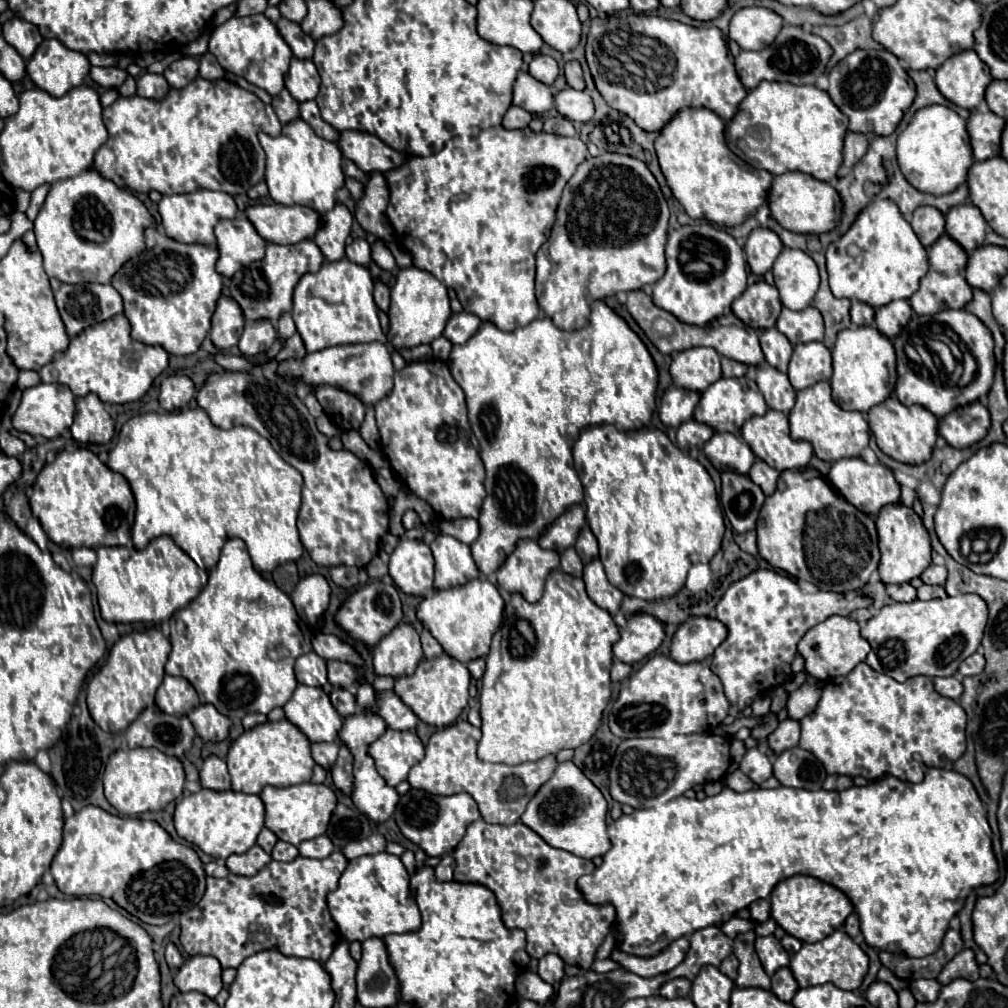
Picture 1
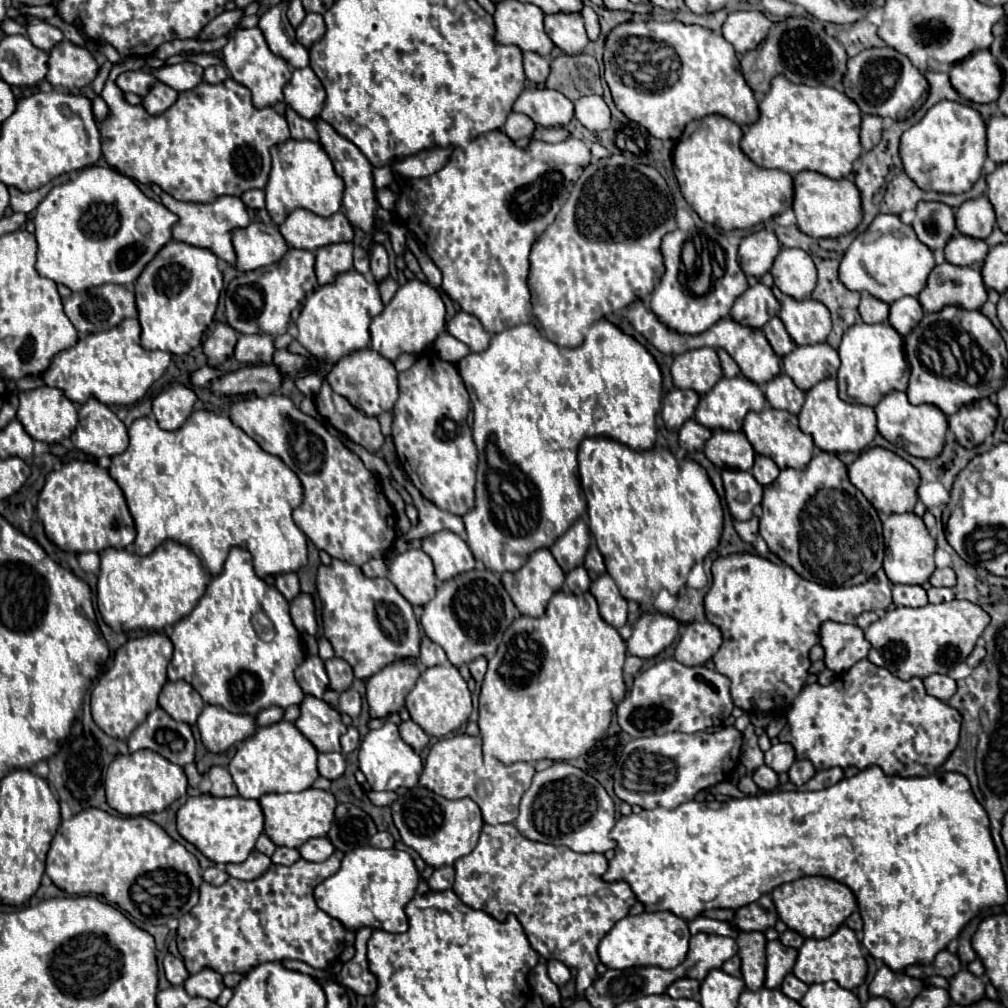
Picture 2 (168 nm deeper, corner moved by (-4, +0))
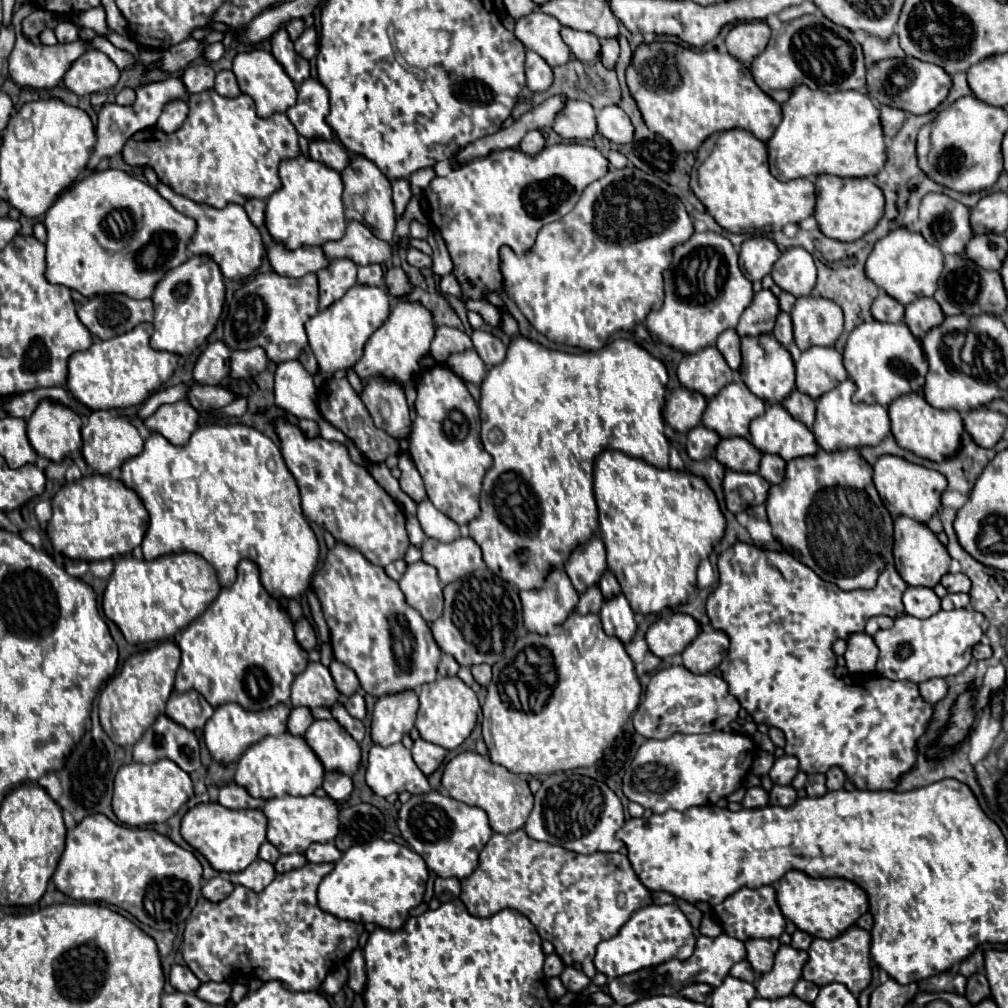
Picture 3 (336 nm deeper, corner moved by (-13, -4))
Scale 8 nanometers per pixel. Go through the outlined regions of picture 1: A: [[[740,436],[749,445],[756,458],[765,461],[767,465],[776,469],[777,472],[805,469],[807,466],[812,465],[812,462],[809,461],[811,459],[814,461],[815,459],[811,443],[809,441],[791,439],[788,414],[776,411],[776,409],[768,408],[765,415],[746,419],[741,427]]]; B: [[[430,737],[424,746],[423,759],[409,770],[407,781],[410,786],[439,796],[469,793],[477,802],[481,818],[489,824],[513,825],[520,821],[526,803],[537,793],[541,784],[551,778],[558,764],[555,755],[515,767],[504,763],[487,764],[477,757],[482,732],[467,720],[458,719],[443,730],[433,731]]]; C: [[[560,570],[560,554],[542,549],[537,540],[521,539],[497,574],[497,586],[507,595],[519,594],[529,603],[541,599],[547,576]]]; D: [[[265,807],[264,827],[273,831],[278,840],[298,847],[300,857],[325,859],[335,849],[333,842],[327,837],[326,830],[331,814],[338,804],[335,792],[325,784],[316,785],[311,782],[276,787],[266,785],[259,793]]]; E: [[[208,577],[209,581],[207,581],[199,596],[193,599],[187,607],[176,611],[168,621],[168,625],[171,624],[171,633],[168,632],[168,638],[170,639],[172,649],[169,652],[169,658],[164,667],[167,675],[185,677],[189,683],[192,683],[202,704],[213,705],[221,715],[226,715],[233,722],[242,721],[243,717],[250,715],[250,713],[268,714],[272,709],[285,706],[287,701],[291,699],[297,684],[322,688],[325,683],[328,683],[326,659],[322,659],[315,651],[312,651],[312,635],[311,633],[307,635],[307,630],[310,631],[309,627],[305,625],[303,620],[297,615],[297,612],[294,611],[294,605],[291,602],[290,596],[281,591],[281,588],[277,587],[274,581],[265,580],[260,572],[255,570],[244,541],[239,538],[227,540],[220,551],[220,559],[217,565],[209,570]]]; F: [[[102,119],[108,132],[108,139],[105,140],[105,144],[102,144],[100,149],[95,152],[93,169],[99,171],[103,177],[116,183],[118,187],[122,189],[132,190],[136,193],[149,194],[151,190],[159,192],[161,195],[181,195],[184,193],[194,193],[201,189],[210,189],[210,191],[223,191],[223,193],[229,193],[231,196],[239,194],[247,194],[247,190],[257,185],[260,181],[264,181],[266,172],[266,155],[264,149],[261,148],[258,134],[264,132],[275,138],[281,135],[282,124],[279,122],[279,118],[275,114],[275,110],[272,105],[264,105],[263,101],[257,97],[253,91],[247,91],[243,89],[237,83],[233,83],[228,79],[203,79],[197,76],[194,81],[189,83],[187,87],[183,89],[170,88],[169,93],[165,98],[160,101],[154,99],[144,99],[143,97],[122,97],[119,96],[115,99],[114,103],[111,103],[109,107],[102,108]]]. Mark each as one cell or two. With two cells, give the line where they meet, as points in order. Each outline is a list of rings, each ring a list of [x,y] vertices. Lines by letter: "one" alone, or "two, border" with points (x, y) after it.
A: one
B: one
C: one
D: two, border (325, 834), (303, 840), (297, 846)
E: two, border (311, 650), (302, 654), (294, 662), (293, 673), (298, 683)
F: one

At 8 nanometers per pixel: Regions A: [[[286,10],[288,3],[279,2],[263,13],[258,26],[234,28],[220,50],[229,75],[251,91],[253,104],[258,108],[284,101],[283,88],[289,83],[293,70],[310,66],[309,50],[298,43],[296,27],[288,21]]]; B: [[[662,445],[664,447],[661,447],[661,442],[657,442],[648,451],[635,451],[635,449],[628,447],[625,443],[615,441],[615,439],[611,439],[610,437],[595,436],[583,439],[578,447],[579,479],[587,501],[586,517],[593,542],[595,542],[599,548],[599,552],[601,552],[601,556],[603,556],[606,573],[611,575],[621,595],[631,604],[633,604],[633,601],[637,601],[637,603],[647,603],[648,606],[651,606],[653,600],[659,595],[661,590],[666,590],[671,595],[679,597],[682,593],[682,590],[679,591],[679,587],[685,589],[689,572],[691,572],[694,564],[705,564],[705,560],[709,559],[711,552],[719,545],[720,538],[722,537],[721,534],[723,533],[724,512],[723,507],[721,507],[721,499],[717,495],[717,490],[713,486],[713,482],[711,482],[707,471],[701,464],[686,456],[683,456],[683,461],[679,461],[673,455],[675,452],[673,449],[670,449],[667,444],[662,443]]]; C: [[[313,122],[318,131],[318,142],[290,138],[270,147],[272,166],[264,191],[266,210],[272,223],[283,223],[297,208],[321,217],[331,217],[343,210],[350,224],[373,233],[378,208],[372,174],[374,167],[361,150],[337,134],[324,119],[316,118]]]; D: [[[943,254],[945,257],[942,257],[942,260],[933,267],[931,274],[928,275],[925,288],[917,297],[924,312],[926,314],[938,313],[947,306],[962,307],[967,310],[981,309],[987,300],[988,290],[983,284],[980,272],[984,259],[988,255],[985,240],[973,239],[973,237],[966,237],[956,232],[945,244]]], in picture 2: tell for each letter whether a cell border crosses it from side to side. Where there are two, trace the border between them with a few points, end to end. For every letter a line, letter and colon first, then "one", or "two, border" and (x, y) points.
A: two, border (259, 26), (266, 44), (294, 68)
B: one
C: two, border (317, 142), (329, 157), (334, 171), (343, 184), (341, 197), (341, 207), (343, 209)
D: two, border (942, 260), (952, 264), (969, 266), (979, 271)

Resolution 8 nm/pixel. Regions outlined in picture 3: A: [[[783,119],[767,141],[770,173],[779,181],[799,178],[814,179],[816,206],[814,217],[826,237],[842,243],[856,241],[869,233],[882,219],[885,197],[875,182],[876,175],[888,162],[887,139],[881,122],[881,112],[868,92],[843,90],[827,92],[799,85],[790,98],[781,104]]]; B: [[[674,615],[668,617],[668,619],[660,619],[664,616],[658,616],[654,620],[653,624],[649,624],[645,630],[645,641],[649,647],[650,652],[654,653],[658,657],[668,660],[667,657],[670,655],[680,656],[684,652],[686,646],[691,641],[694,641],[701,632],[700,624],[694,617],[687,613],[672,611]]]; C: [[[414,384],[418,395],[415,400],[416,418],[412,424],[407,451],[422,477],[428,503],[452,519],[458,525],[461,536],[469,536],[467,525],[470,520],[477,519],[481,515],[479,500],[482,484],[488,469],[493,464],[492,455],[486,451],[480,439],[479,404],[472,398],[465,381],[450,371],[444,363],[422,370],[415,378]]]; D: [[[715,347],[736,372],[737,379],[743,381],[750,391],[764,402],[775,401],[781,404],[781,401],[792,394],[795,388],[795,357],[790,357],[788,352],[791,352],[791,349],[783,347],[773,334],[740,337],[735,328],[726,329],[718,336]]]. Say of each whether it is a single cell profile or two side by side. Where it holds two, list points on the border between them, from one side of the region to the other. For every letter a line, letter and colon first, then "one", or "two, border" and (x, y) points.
A: two, border (814, 178), (817, 174), (826, 173), (842, 177), (867, 176), (873, 179)
B: one
C: one
D: two, border (741, 337), (740, 363), (736, 372)

